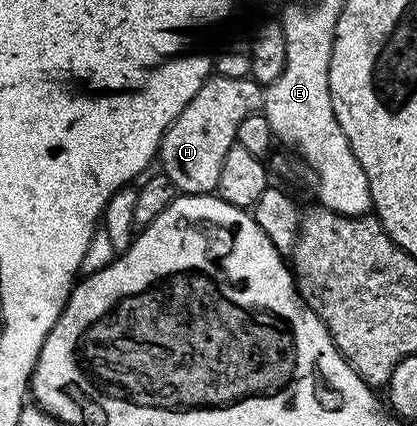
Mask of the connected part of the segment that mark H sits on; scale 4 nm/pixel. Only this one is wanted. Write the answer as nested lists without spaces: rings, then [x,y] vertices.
[[[209,75],[198,87],[198,95],[182,107],[178,119],[160,140],[158,165],[163,173],[176,184],[184,195],[215,194],[218,175],[226,160],[226,151],[236,144],[238,123],[252,113],[259,113],[264,107],[264,89],[251,76],[230,79],[219,75]]]

